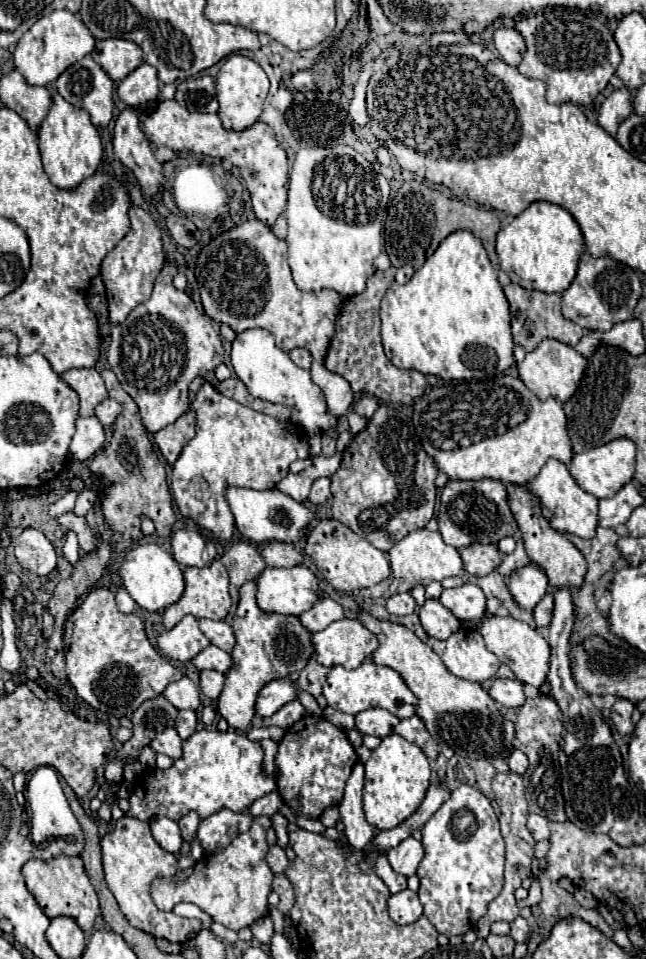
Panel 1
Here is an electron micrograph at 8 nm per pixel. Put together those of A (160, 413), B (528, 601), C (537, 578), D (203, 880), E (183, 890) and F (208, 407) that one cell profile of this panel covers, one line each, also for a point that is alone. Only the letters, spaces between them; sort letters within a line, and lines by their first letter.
A
B C
D E
F

